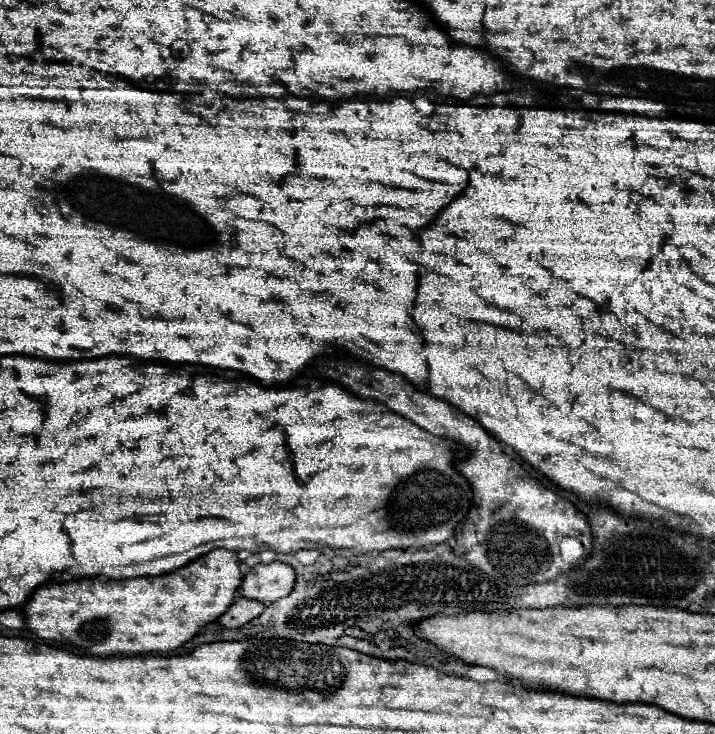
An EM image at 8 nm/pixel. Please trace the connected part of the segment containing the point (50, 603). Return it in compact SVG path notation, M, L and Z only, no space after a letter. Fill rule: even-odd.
M212 550L188 566L162 576L140 576L130 580L78 578L68 582L46 582L22 606L24 626L42 640L68 640L80 648L92 648L92 656L168 652L192 640L202 626L216 622L232 604L240 582L242 574L238 568L238 558L228 550Z

